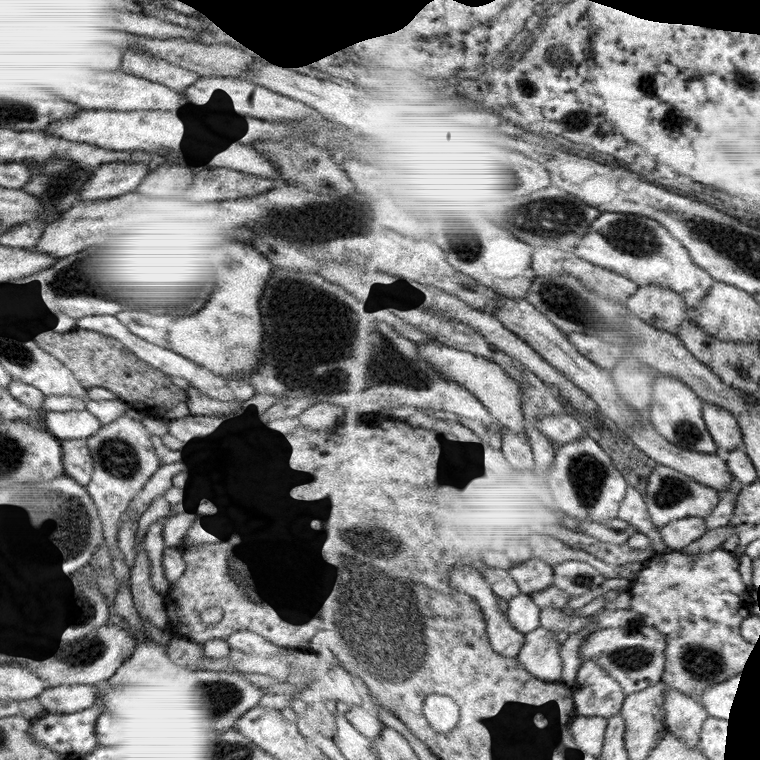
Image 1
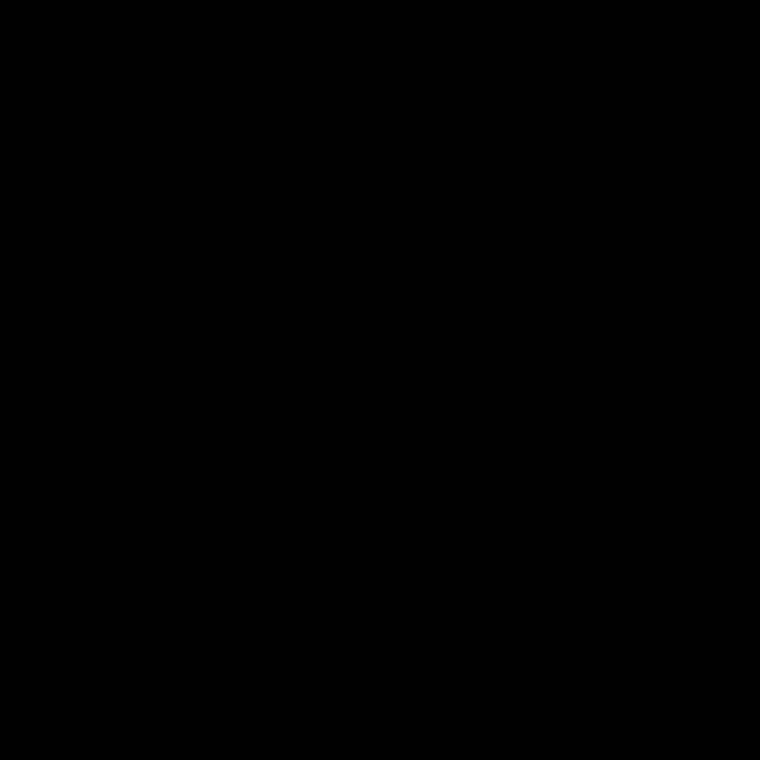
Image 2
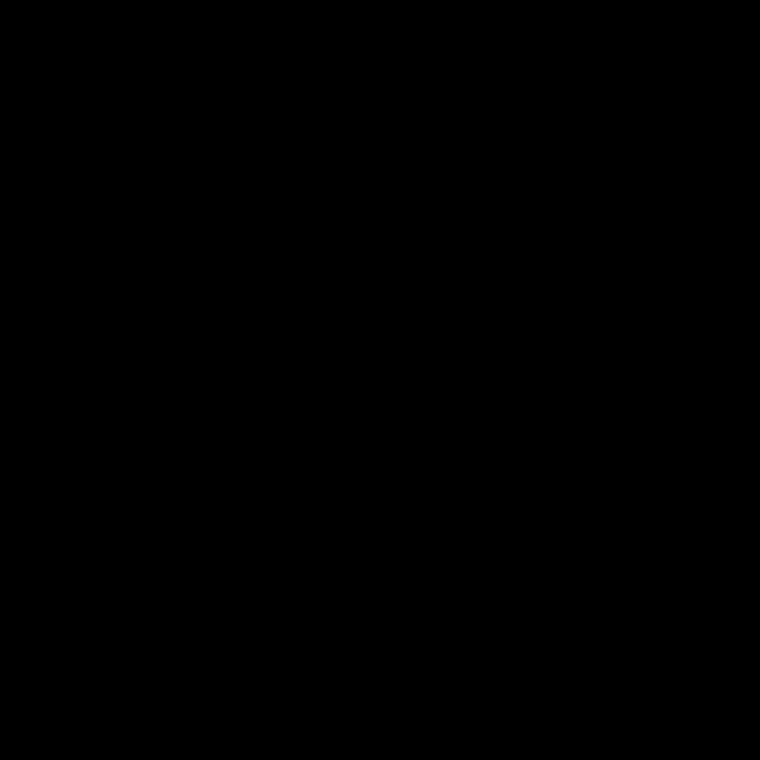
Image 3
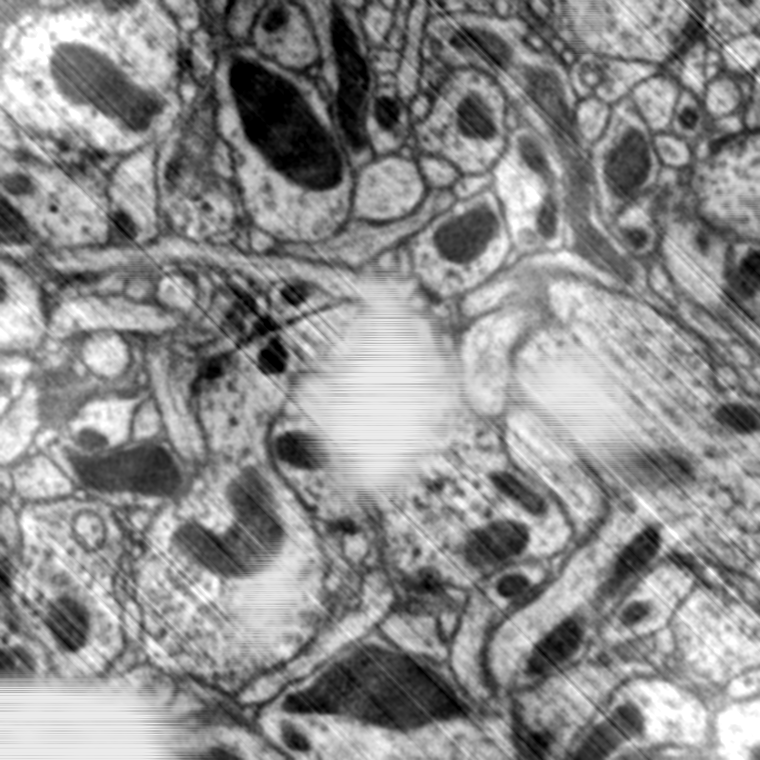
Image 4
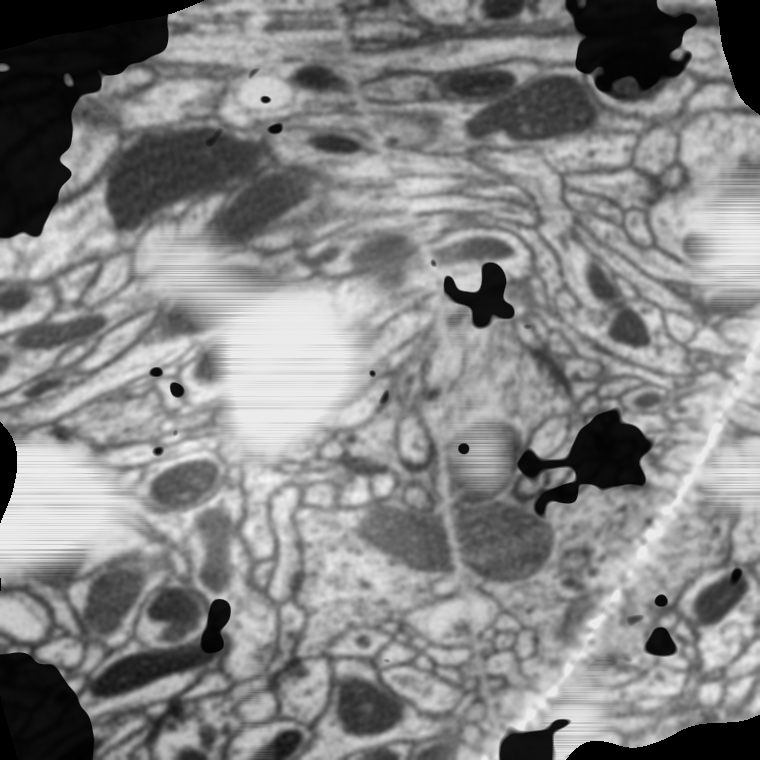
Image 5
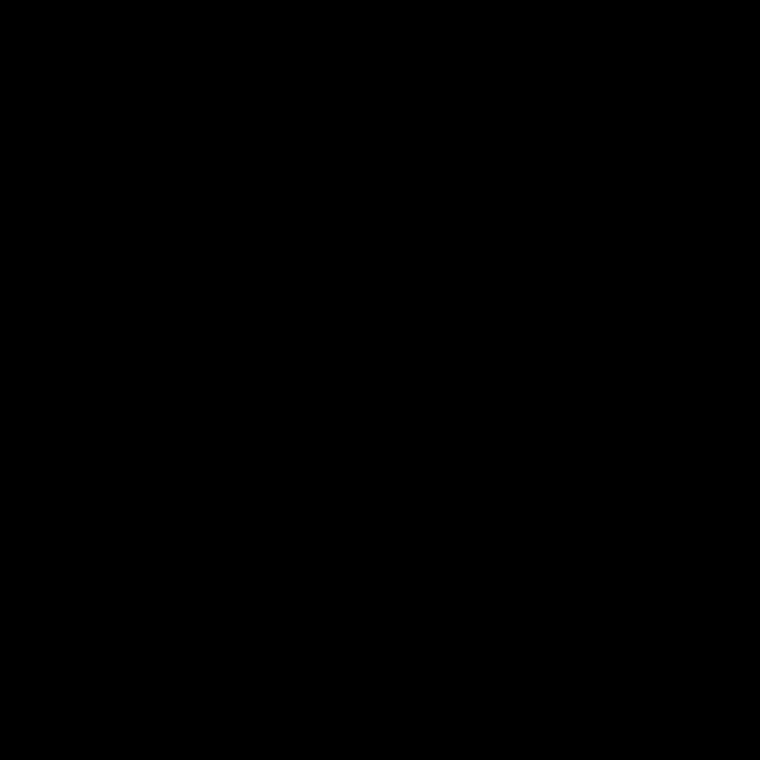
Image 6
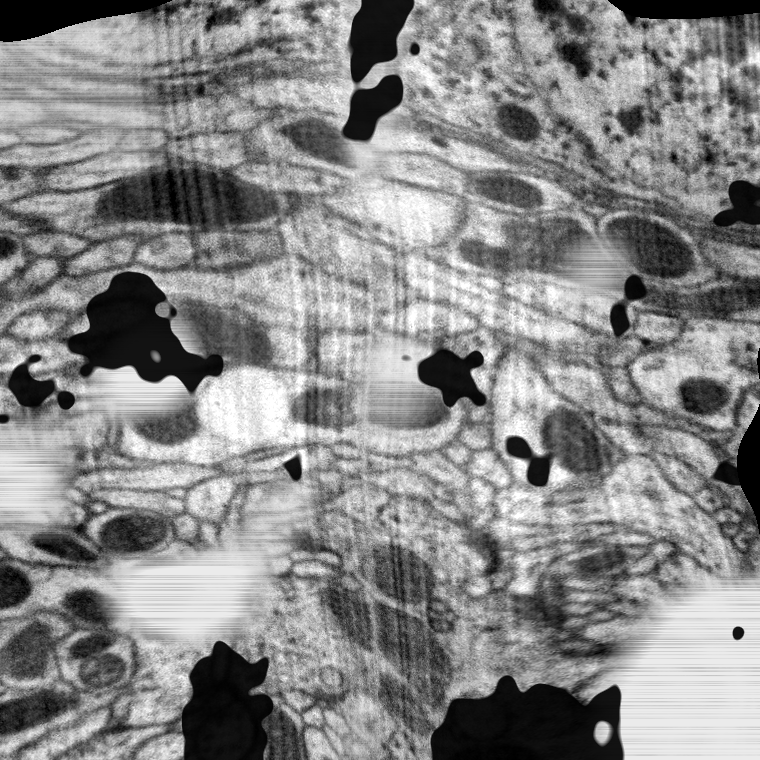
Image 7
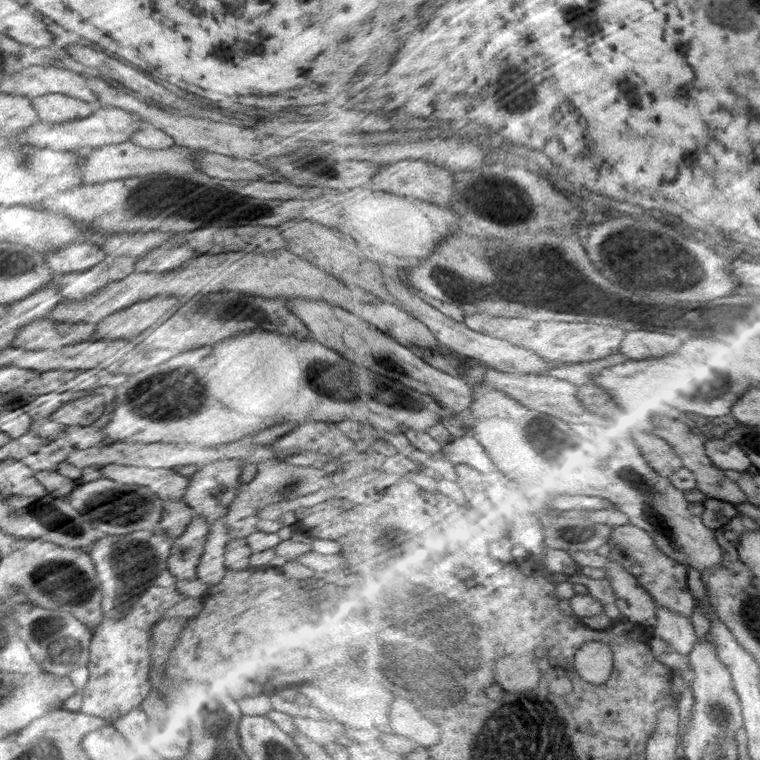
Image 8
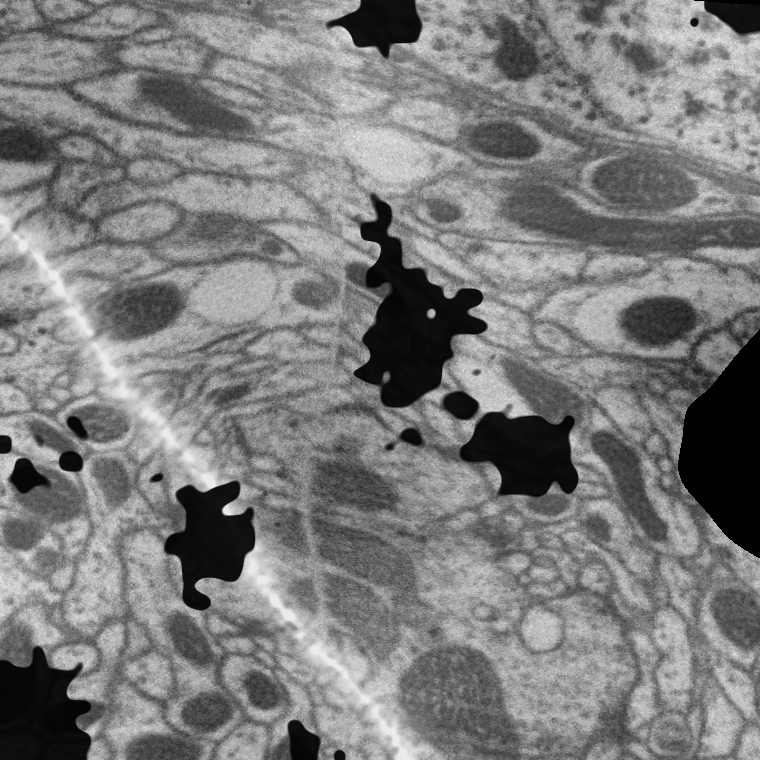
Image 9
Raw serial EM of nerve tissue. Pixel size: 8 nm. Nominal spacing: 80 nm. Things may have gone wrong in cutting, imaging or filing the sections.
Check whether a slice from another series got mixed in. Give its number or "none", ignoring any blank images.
4

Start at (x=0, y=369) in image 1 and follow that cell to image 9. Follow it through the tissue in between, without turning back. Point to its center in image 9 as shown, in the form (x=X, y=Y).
(x=1, y=398)

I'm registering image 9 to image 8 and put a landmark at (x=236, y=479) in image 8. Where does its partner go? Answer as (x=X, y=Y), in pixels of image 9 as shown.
(x=185, y=384)

